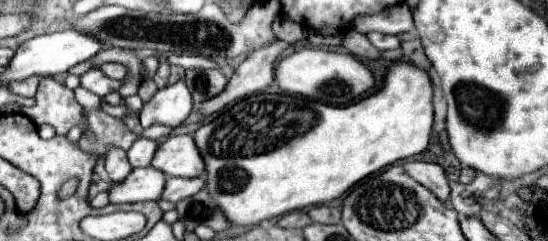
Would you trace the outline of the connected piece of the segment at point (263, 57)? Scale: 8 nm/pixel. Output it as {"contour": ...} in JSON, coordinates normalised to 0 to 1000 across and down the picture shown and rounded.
{"contour":[[[502,170],[502,187],[480,187],[480,203],[465,203],[465,220],[454,220],[451,245],[429,286],[425,320],[414,344],[414,369],[407,369],[400,402],[356,436],[356,452],[370,485],[381,485],[389,469],[400,469],[414,436],[425,436],[440,402],[476,386],[498,336],[502,253],[520,195],[520,170]]]}

